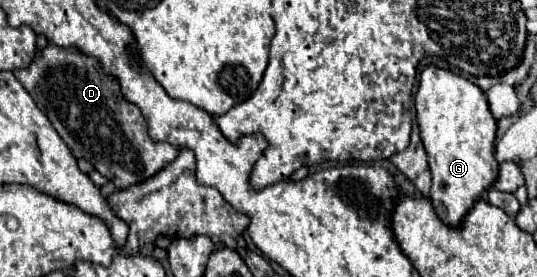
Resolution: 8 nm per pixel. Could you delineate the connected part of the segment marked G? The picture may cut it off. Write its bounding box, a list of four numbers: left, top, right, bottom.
[415,64,499,226]

